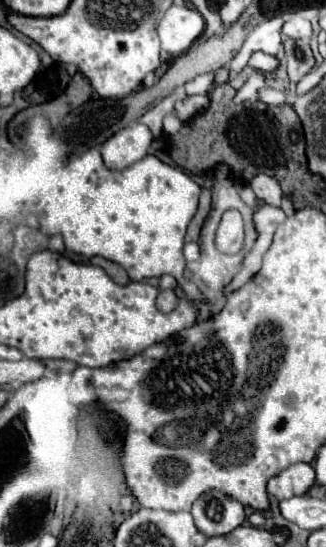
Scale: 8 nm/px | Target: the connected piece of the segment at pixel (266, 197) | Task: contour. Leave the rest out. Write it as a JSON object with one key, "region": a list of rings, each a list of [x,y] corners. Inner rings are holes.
{"region":[[[259,173],[259,177],[251,179],[251,187],[257,195],[257,199],[263,199],[267,205],[281,205],[281,197],[283,191],[279,189],[279,181],[275,181],[275,177],[267,177],[265,173]]]}

